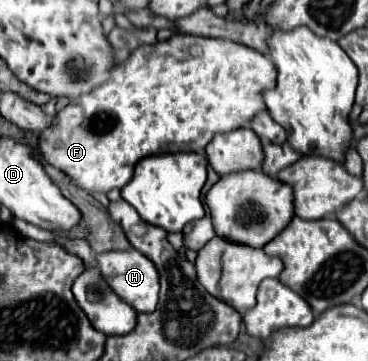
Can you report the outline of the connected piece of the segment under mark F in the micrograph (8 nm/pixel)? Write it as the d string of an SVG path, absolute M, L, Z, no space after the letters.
M174 34L166 42L136 48L124 64L110 72L110 78L102 86L60 110L54 116L54 124L38 138L38 148L52 166L68 174L86 192L124 188L132 180L134 166L140 158L170 152L204 154L214 134L248 126L266 108L262 92L272 86L276 86L276 66L258 50L226 38Z

